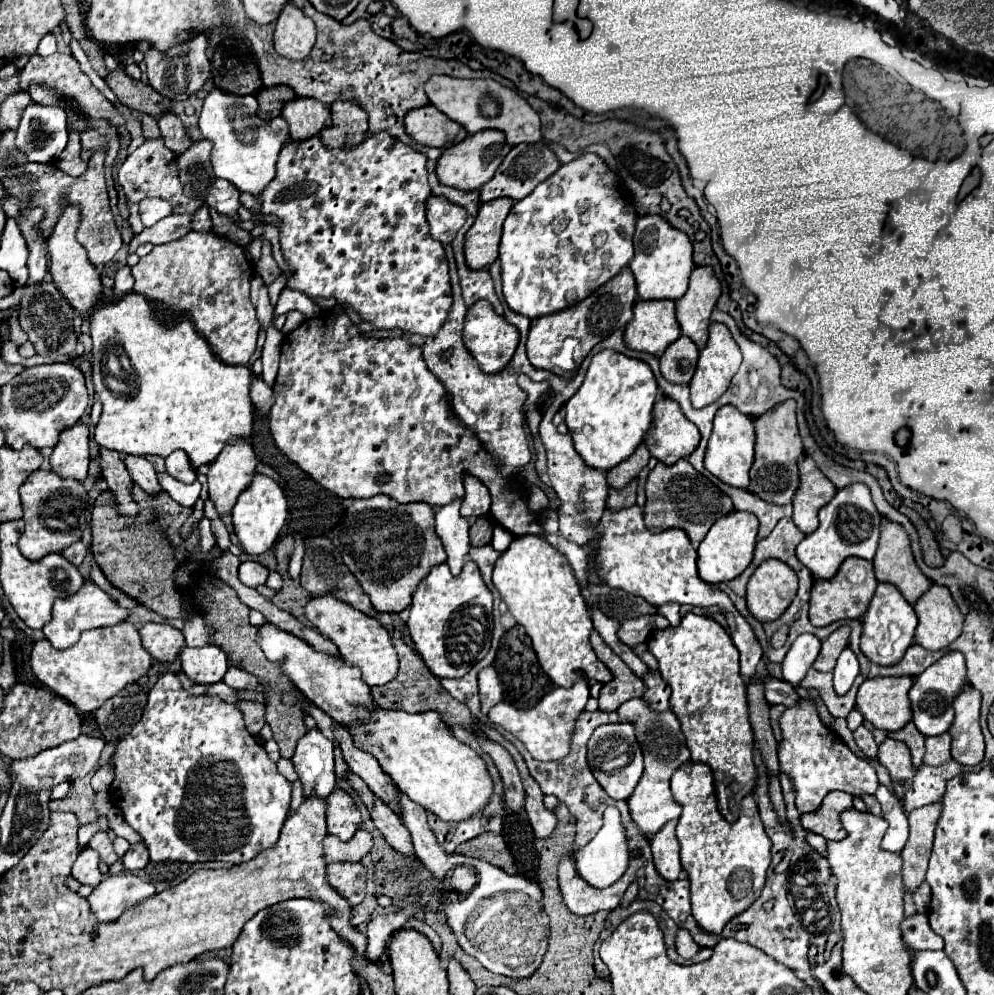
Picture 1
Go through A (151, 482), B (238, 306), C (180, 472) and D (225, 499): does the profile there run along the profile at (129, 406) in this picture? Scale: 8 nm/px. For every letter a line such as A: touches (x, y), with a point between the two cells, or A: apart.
A: touches (134, 454)
B: touches (208, 342)
C: touches (186, 455)
D: touches (228, 445)

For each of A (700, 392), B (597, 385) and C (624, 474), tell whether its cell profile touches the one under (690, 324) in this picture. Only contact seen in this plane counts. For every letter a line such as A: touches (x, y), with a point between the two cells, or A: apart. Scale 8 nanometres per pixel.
A: touches (708, 337)
B: apart
C: apart

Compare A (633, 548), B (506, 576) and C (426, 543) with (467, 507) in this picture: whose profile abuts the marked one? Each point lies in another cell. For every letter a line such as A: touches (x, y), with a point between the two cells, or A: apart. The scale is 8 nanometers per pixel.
A: apart
B: apart
C: apart

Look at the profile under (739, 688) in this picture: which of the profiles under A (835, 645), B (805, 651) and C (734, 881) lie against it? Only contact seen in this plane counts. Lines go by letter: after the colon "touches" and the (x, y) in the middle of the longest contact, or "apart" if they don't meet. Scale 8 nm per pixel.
A: apart
B: apart
C: touches (716, 796)

